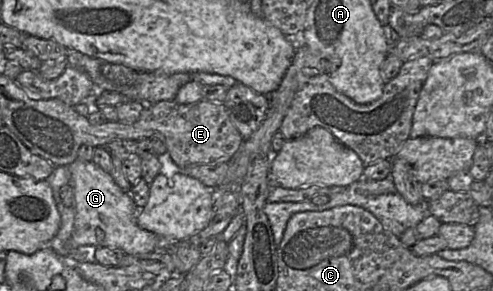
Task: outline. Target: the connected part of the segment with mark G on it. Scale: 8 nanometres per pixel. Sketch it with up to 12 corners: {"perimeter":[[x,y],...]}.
{"perimeter":[[78,158],[69,248],[156,250],[139,208],[110,173]]}

